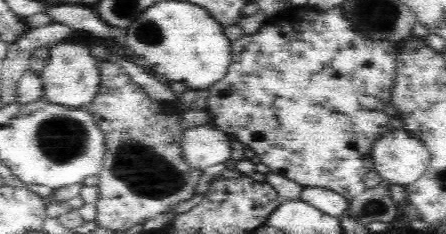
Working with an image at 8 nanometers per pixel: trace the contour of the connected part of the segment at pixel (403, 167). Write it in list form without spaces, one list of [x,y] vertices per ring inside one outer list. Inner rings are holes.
[[[404,128],[388,131],[373,145],[372,168],[393,185],[416,182],[425,175],[430,163],[427,145]]]

